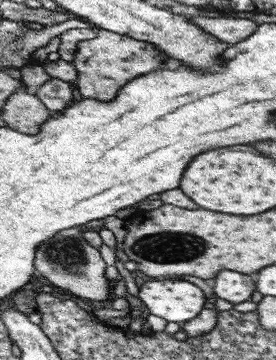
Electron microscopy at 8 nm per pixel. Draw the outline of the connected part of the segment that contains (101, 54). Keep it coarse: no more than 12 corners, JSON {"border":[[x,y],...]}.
{"border":[[107,29],[78,45],[81,97],[111,101],[129,81],[183,61]]}

